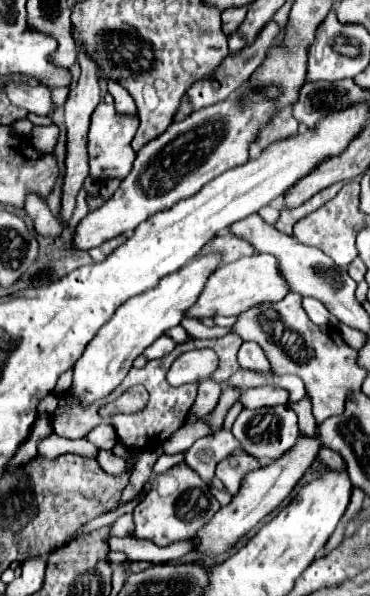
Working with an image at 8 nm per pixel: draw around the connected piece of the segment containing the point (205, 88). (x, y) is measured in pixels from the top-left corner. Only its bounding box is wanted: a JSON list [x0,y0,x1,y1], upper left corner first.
[186,20,280,110]

